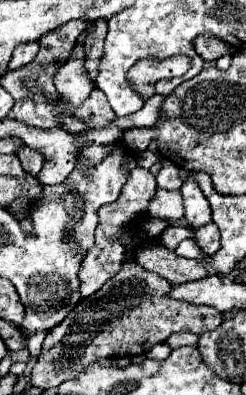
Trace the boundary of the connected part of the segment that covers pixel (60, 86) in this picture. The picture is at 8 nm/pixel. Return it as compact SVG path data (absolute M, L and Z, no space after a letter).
M77 40L75 50L71 52L71 58L59 68L55 76L55 86L61 92L61 96L73 106L79 106L87 98L87 94L93 90L93 80L89 78L89 72L85 70L83 42Z

